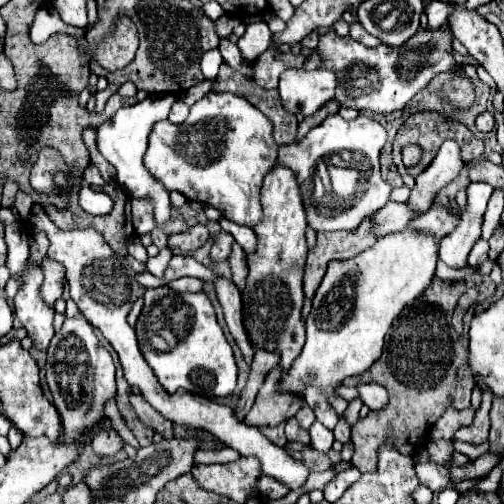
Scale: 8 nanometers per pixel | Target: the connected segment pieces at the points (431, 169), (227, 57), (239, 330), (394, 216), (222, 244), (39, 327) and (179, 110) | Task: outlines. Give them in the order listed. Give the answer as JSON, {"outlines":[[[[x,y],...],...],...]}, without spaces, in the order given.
{"outlines":[[[[444,140],[438,156],[432,160],[432,164],[416,178],[416,186],[410,190],[408,204],[414,208],[416,216],[426,214],[424,210],[434,202],[438,190],[442,190],[446,184],[450,184],[458,172],[462,170],[460,160],[460,148],[454,140]]],[[[220,38],[218,50],[222,52],[222,58],[224,58],[224,62],[226,62],[228,66],[232,66],[234,70],[238,70],[238,72],[242,72],[244,76],[250,78],[250,74],[252,74],[252,64],[242,62],[240,50],[238,50],[238,46],[236,46],[234,42],[230,42],[228,38]]],[[[218,276],[214,280],[214,288],[216,288],[216,296],[218,296],[218,302],[224,310],[224,318],[226,318],[226,324],[228,324],[228,330],[230,334],[234,336],[236,344],[240,346],[240,350],[244,352],[244,358],[246,362],[250,364],[252,362],[252,356],[254,356],[254,346],[250,344],[250,338],[246,334],[246,328],[244,328],[244,320],[242,320],[242,300],[240,300],[240,290],[236,288],[236,284],[224,276]]],[[[388,202],[384,208],[380,208],[374,214],[374,234],[376,238],[392,234],[392,232],[400,232],[406,228],[406,224],[414,220],[412,210],[408,208],[408,204],[396,204],[396,202]]],[[[218,232],[214,236],[214,244],[212,244],[212,250],[210,250],[212,262],[226,262],[228,254],[230,254],[230,248],[232,248],[232,242],[234,242],[232,234]]],[[[28,266],[28,270],[22,276],[22,286],[14,296],[14,314],[26,328],[28,338],[32,338],[32,346],[36,350],[46,350],[50,338],[54,336],[54,308],[46,306],[46,302],[40,296],[42,280],[44,274],[40,266]]],[[[176,100],[176,102],[174,102],[174,108],[170,110],[168,120],[170,120],[170,122],[174,122],[174,124],[182,124],[182,122],[186,120],[188,112],[190,112],[190,108],[188,108],[182,100]]]]}

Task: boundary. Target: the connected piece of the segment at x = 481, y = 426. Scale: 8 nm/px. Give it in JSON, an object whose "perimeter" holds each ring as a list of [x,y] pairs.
{"perimeter":[[[484,392],[482,396],[482,406],[480,410],[476,412],[476,418],[470,426],[466,428],[460,428],[454,434],[456,440],[462,440],[462,442],[468,442],[468,444],[484,444],[488,440],[488,430],[490,430],[490,418],[488,418],[488,412],[490,412],[490,406],[492,406],[492,394]]]}

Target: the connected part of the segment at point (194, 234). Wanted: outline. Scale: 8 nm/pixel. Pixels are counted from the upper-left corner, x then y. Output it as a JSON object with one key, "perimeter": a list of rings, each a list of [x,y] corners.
{"perimeter":[[[194,226],[186,232],[172,234],[168,238],[168,248],[170,250],[182,250],[184,254],[188,254],[188,252],[198,250],[200,246],[204,246],[206,240],[208,240],[208,230],[204,226]]]}

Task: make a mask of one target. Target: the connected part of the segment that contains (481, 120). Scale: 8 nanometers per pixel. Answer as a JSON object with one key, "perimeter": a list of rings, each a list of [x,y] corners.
{"perimeter":[[[482,112],[482,114],[476,118],[476,128],[478,128],[480,132],[484,132],[484,134],[492,132],[494,124],[496,124],[496,120],[494,120],[494,114],[492,114],[492,112]]]}

